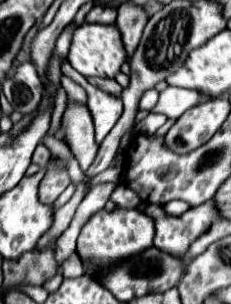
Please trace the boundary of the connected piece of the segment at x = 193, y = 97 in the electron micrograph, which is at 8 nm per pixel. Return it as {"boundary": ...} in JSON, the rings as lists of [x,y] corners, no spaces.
{"boundary":[[[167,86],[161,94],[159,94],[159,102],[157,108],[153,112],[161,112],[169,118],[179,118],[185,110],[193,108],[195,104],[199,104],[203,100],[203,94],[199,94],[197,90],[189,90],[189,88],[177,88],[177,86]]]}

